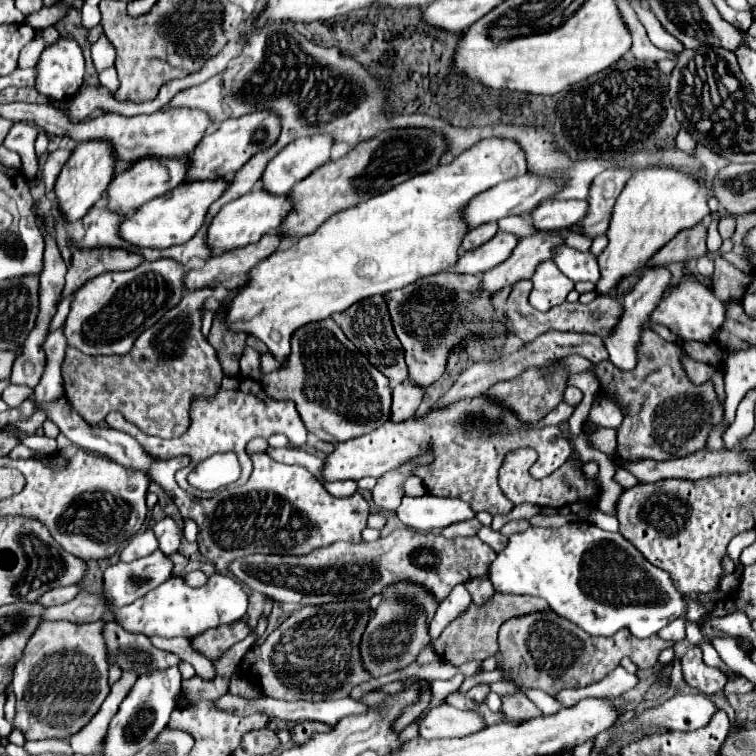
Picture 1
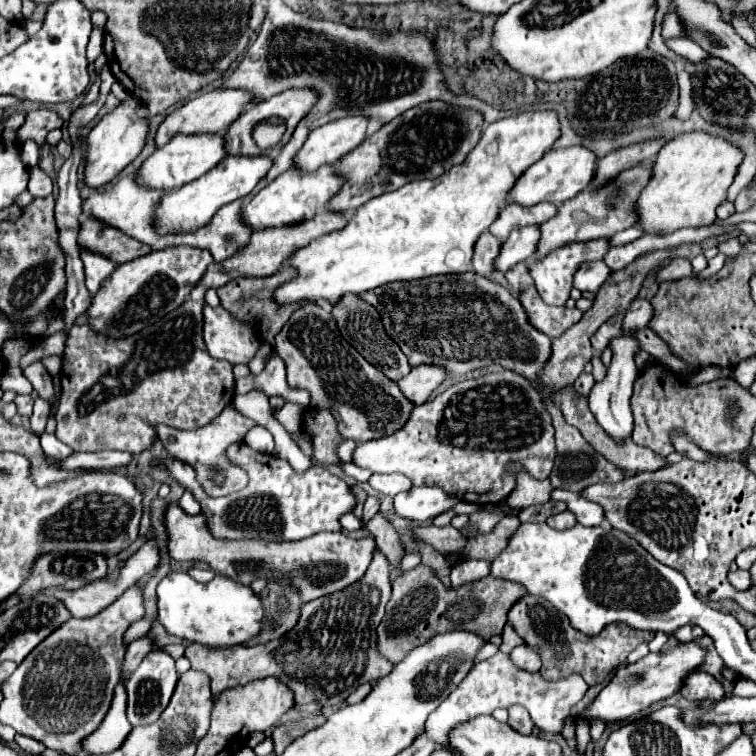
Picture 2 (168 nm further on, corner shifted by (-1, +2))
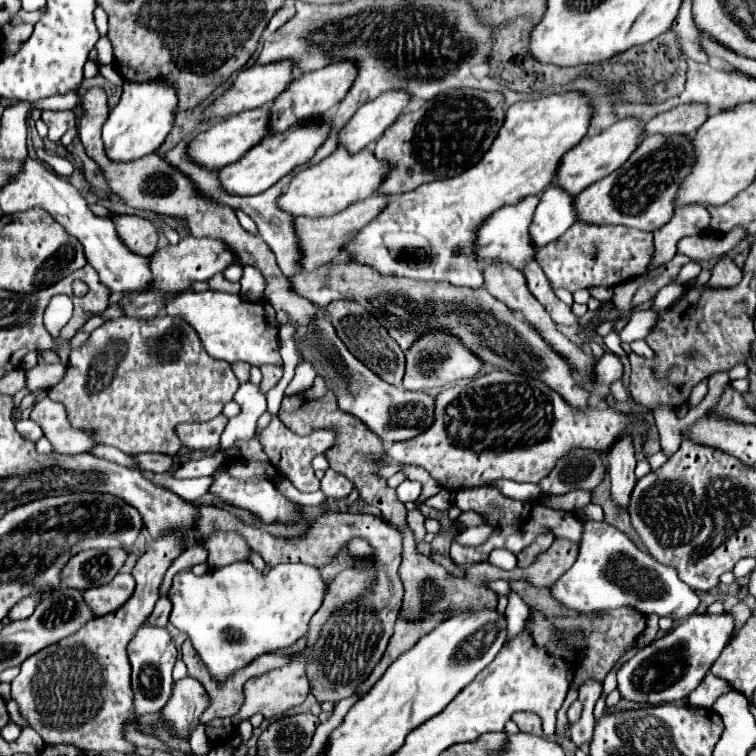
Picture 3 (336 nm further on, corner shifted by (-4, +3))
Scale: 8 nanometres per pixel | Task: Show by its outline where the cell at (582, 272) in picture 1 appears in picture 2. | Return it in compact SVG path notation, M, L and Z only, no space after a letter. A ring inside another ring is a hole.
M584 262L574 274L574 288L582 292L590 290L596 294L596 290L602 286L608 274L610 274L610 268L604 262Z

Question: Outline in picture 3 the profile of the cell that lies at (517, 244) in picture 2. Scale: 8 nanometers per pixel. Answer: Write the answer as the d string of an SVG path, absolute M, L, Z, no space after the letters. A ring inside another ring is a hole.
M551 185L537 205L533 223L531 223L531 239L535 239L537 247L547 245L555 239L559 239L575 221L575 197L563 191L559 185Z

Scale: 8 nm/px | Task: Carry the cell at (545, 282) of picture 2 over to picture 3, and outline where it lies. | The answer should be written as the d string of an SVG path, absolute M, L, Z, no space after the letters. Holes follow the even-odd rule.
M577 221L571 229L567 229L567 233L537 251L537 263L545 269L553 289L563 287L573 293L577 289L615 287L639 277L651 265L653 253L653 233L649 231L637 231L623 225L591 225Z

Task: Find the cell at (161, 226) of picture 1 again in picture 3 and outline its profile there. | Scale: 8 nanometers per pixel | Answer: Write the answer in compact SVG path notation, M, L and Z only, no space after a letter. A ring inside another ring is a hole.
M309 121L309 123L303 123L303 125L291 127L291 129L283 131L283 133L269 135L259 145L249 149L239 161L223 167L219 171L219 181L229 193L235 193L235 195L263 193L265 189L275 185L281 177L291 173L295 167L307 165L311 161L311 157L315 155L315 151L327 141L329 133L331 133L331 123Z

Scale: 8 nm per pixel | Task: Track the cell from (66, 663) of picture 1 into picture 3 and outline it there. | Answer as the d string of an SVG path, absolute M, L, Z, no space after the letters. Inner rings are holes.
M165 533L151 539L133 567L137 581L135 593L121 609L89 621L75 637L67 637L23 661L21 673L11 681L11 695L19 703L29 727L33 727L45 743L71 743L83 751L135 751L133 743L125 739L125 729L133 725L137 731L143 731L145 725L141 725L135 715L131 665L125 649L135 629L153 613L165 571L185 551L183 547L185 541L179 533Z

